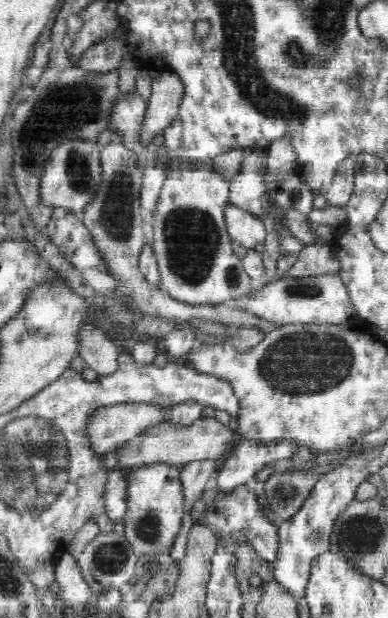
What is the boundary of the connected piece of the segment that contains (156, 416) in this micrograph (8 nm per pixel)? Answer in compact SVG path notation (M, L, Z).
M149 402L123 403L94 410L85 423L85 432L92 441L92 450L96 454L107 454L116 450L127 441L140 436L145 429L156 427L168 421L171 407Z

